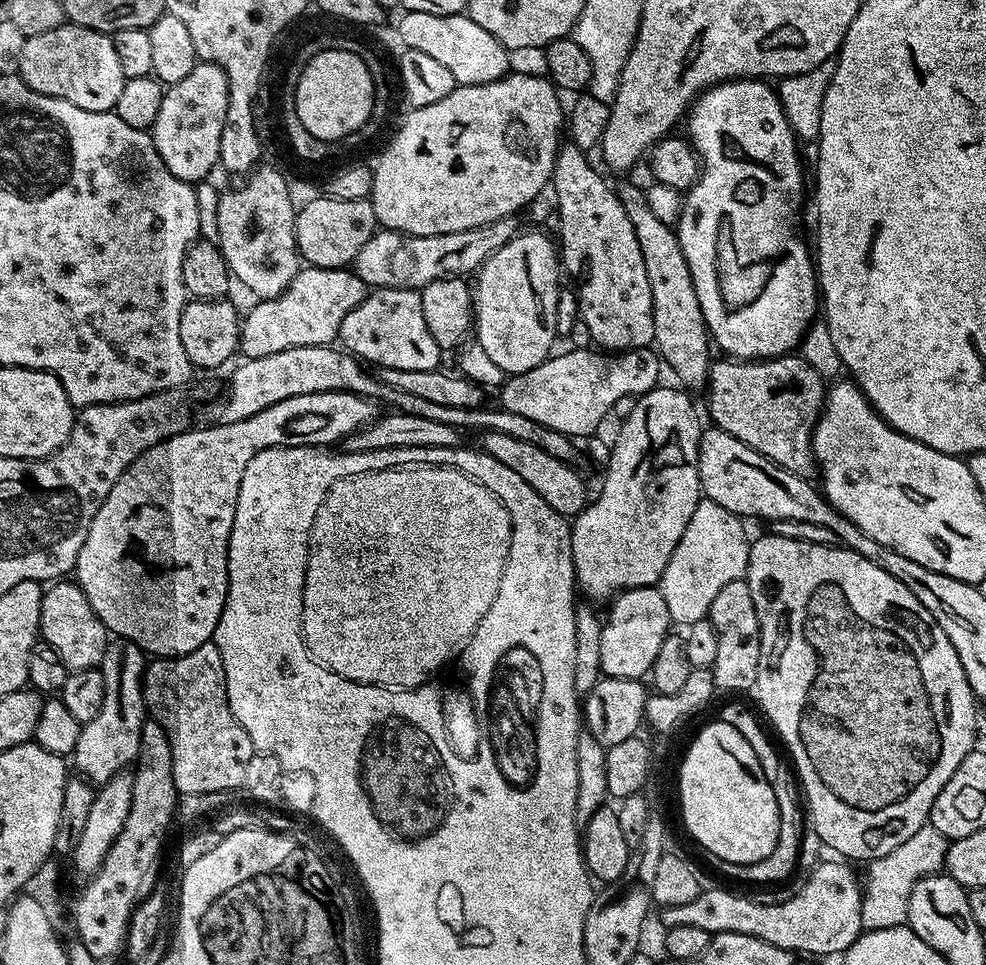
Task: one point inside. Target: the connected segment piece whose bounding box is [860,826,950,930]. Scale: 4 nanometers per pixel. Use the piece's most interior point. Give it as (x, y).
(886, 887)

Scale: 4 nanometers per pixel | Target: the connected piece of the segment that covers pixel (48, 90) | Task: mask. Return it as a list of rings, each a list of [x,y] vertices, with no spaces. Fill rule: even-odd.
[[[71,22],[27,37],[21,50],[18,75],[38,94],[62,98],[74,102],[74,106],[82,106],[82,110],[95,112],[113,111],[125,82],[111,35]]]

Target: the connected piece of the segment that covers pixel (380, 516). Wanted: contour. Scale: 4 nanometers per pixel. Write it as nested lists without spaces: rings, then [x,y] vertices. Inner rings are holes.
[[[409,466],[406,468],[387,468],[386,470],[378,470],[377,472],[363,472],[362,474],[354,474],[342,478],[338,482],[334,482],[330,486],[330,490],[326,494],[326,498],[322,498],[322,506],[318,506],[318,514],[314,518],[314,526],[312,533],[308,539],[308,565],[306,566],[306,574],[304,575],[304,597],[302,598],[302,622],[300,623],[300,631],[304,634],[304,644],[308,648],[308,652],[317,660],[324,668],[328,668],[334,674],[338,674],[347,680],[353,680],[359,684],[379,684],[381,688],[419,688],[427,685],[428,680],[442,666],[446,665],[448,660],[452,660],[461,655],[463,649],[468,647],[468,640],[472,637],[474,629],[477,628],[478,622],[482,622],[482,618],[486,614],[486,610],[490,610],[490,602],[494,602],[494,598],[498,594],[498,586],[502,582],[502,570],[506,566],[506,558],[510,550],[510,542],[512,541],[512,523],[510,522],[510,514],[506,510],[506,506],[502,506],[502,502],[496,495],[489,490],[485,484],[481,484],[479,480],[474,480],[465,472],[459,472],[457,468],[429,468],[427,466]],[[384,666],[388,670],[388,674],[392,674],[390,678],[386,678],[384,674]]]

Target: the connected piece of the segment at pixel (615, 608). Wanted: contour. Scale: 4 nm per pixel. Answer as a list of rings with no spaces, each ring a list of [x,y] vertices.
[[[659,587],[651,588],[627,588],[619,593],[607,605],[608,616],[602,620],[602,666],[601,673],[604,676],[614,678],[630,678],[639,680],[647,677],[654,666],[654,658],[658,658],[658,650],[662,647],[662,642],[670,634],[670,621],[666,610],[666,598],[662,598]]]

